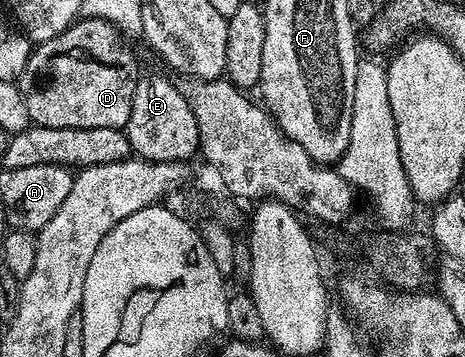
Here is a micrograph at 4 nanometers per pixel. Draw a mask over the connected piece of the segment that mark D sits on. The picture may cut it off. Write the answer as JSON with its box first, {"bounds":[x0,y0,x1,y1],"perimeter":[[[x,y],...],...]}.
{"bounds":[19,43,139,129],"perimeter":[[[38,43],[29,53],[27,66],[19,77],[19,87],[29,110],[29,119],[38,128],[124,129],[127,118],[131,118],[131,98],[135,98],[138,79],[139,64],[129,64],[123,60],[101,60],[81,48],[61,50],[47,56],[47,48]]]}

